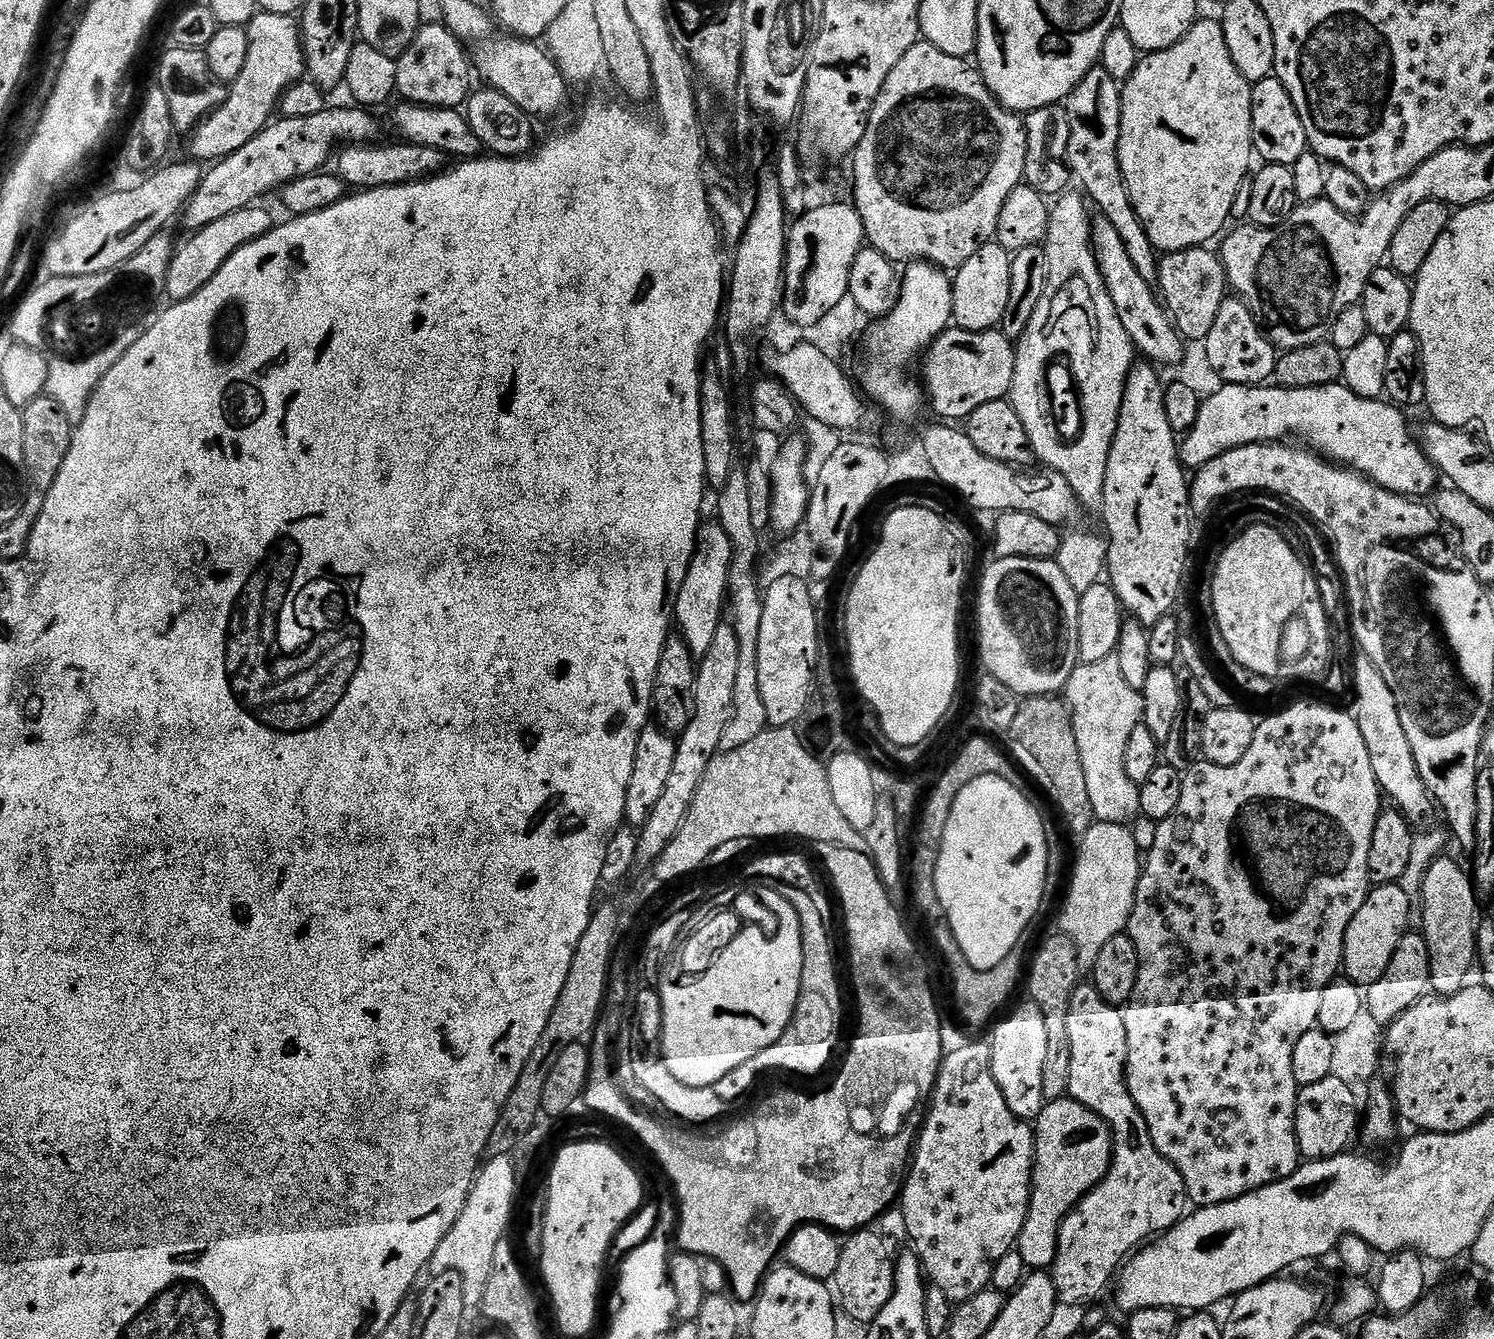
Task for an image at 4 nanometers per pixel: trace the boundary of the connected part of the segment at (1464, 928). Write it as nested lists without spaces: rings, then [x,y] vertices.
[[[1448,854],[1437,857],[1428,872],[1425,874],[1423,888],[1424,924],[1422,931],[1426,938],[1426,946],[1430,946],[1430,974],[1432,975],[1432,992],[1438,996],[1453,996],[1462,991],[1469,983],[1468,975],[1472,966],[1477,963],[1476,931],[1478,917],[1476,918],[1476,899],[1478,893],[1474,881],[1467,871],[1460,869],[1456,860],[1451,860]]]

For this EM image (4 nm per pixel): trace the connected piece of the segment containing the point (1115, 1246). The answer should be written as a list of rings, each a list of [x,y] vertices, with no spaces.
[[[1081,982],[1070,998],[1070,1018],[1066,1022],[1070,1029],[1068,1096],[1094,1110],[1094,1114],[1101,1116],[1112,1132],[1112,1166],[1104,1181],[1086,1193],[1076,1203],[1076,1209],[1064,1219],[1060,1227],[1058,1254],[1050,1269],[1057,1301],[1061,1305],[1069,1304],[1076,1308],[1079,1304],[1095,1305],[1092,1303],[1107,1290],[1108,1283],[1110,1288],[1122,1265],[1141,1245],[1168,1232],[1179,1220],[1184,1219],[1190,1201],[1182,1174],[1178,1174],[1176,1167],[1160,1153],[1158,1146],[1154,1146],[1150,1126],[1146,1126],[1146,1118],[1142,1110],[1138,1110],[1128,1089],[1128,1047],[1123,1011],[1117,1005],[1108,1004],[1091,982]]]

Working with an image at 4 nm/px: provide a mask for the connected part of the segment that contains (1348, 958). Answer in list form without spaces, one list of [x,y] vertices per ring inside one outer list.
[[[1399,883],[1377,884],[1369,891],[1366,902],[1362,902],[1358,914],[1350,918],[1350,926],[1346,930],[1342,972],[1347,979],[1367,986],[1386,974],[1386,966],[1390,966],[1390,958],[1394,958],[1398,942],[1402,942],[1405,932],[1409,931],[1411,900]]]

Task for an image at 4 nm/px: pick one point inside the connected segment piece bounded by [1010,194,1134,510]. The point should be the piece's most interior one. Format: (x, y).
(1077, 315)

